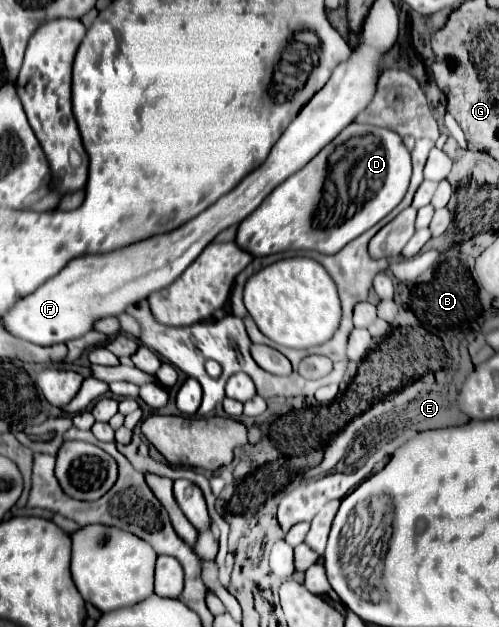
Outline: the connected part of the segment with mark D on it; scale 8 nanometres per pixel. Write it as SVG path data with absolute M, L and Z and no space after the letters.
M350 123L334 141L330 141L314 159L310 159L308 165L304 165L298 173L290 175L284 183L280 183L262 201L262 205L238 225L236 245L252 253L254 257L282 251L320 251L326 255L334 255L346 243L374 227L404 199L410 175L410 151L406 149L398 133L374 125Z

